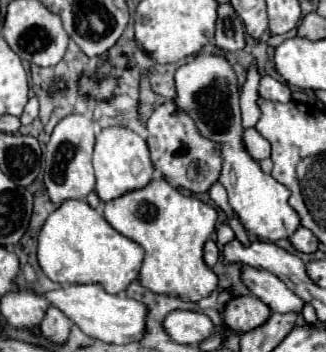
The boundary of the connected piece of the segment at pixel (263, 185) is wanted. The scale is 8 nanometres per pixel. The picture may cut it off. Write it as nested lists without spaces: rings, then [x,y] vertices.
[[[199,53],[193,61],[177,69],[175,87],[177,87],[175,103],[179,111],[187,111],[187,115],[195,119],[199,133],[205,139],[219,143],[221,147],[223,169],[219,183],[227,189],[229,205],[237,213],[249,237],[275,243],[295,233],[295,229],[299,227],[299,215],[287,203],[289,199],[287,187],[283,187],[283,183],[279,183],[271,175],[263,173],[259,163],[251,159],[249,151],[245,149],[243,143],[245,127],[241,125],[241,109],[239,109],[239,81],[227,57],[213,53]]]

